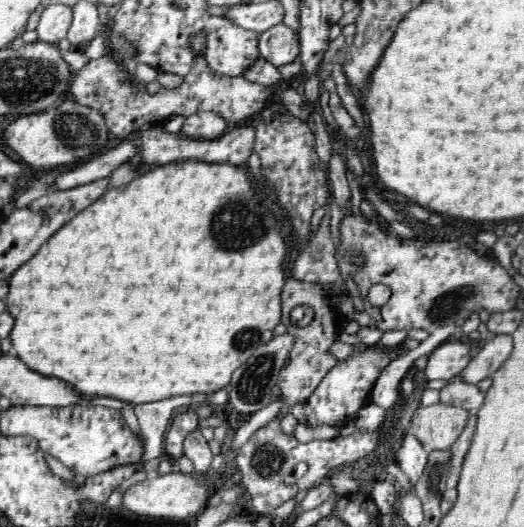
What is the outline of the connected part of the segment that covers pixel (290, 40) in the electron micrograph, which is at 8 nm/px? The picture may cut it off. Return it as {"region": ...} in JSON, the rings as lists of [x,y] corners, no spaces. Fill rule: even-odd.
{"region":[[[284,22],[261,32],[258,48],[260,56],[277,68],[291,63],[301,52],[298,33]]]}

